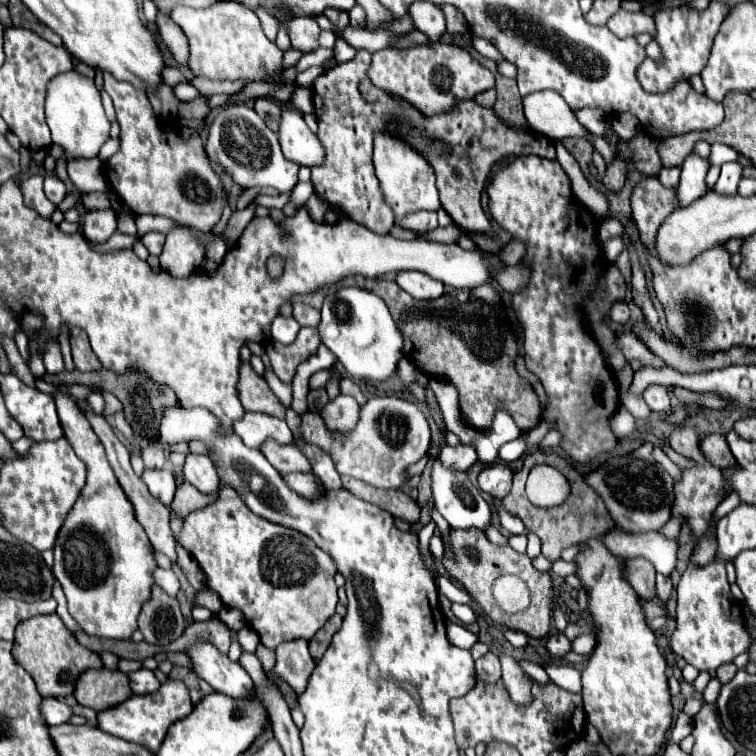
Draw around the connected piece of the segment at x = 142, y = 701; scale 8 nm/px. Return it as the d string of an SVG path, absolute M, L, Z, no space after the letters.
M168 678L154 694L144 694L144 696L132 694L132 698L124 700L120 706L98 712L98 728L112 736L120 736L128 742L138 742L138 744L158 752L170 724L174 724L176 720L182 720L190 712L192 712L192 700L190 700L188 686L184 682Z

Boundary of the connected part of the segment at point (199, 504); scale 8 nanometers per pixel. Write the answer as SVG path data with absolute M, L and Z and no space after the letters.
M188 482L177 487L174 499L170 504L172 514L184 519L191 511L202 508L216 499L216 494L205 495Z

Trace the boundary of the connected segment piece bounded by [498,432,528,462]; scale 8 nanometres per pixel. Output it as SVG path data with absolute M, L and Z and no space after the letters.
M522 432L518 440L504 444L504 446L500 448L498 460L502 460L502 462L514 462L514 460L522 458L522 456L526 454L526 450L528 450L528 444L526 444L526 436L528 436L528 434L526 434L526 432Z

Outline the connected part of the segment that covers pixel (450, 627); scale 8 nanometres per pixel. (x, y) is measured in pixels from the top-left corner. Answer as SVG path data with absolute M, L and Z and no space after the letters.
M446 624L446 634L448 634L448 640L454 646L460 646L460 648L472 648L476 644L476 640L478 640L478 636L472 634L462 624Z

